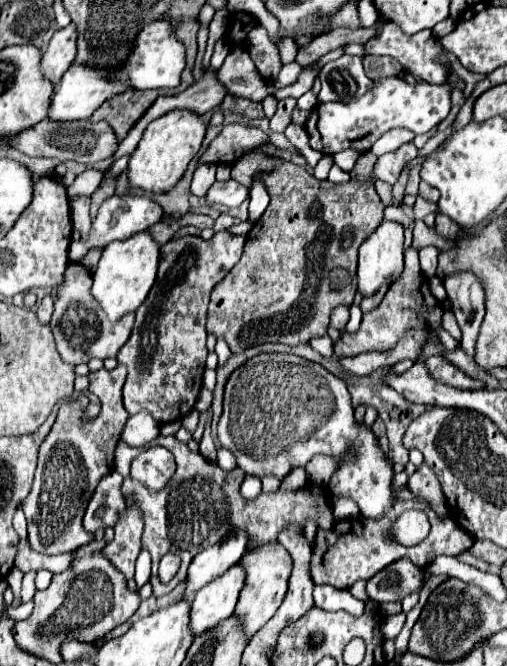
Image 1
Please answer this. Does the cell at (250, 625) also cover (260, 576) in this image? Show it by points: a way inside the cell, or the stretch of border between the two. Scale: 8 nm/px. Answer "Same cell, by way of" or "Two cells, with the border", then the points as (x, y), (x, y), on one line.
Same cell, by way of (262, 597)

